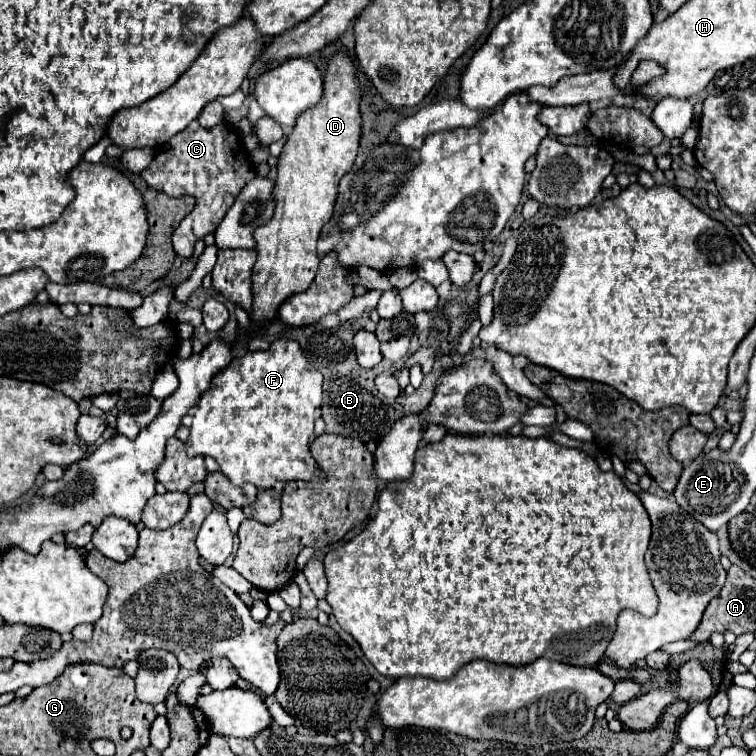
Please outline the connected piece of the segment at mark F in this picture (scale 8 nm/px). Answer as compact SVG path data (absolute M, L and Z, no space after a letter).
M278 339L266 351L248 351L244 357L236 357L224 371L220 371L210 387L202 393L186 441L188 455L210 455L220 465L220 471L232 485L252 483L268 489L278 481L290 479L322 479L312 455L310 435L314 433L314 413L323 400L323 375L308 365L308 359L300 351L300 345L292 339Z

